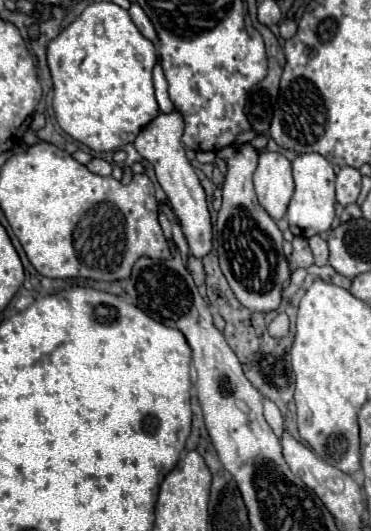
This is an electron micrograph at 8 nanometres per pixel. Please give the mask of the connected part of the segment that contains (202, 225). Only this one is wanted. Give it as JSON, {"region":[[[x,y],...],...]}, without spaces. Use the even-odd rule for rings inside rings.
{"region":[[[171,112],[171,114],[159,114],[157,118],[153,118],[149,122],[149,126],[135,138],[135,148],[137,152],[149,160],[155,168],[155,176],[159,186],[163,188],[165,196],[169,198],[175,216],[181,222],[183,234],[189,242],[189,250],[195,258],[203,258],[211,252],[213,246],[213,230],[211,230],[211,214],[207,208],[207,196],[205,190],[193,170],[193,166],[189,164],[187,156],[185,156],[185,148],[181,144],[181,136],[183,136],[183,118],[179,118],[179,112]]]}

